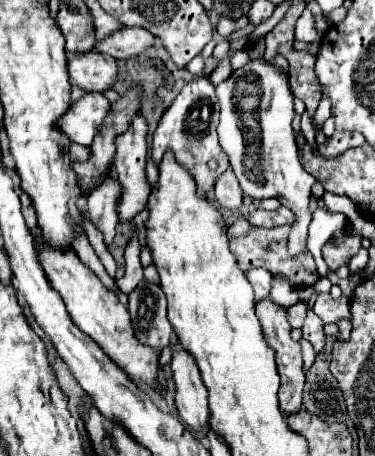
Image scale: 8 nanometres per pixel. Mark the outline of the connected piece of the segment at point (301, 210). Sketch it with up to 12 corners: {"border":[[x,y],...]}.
{"border":[[249,60],[217,86],[219,144],[251,198],[295,214],[307,252],[311,186],[289,80]]}

